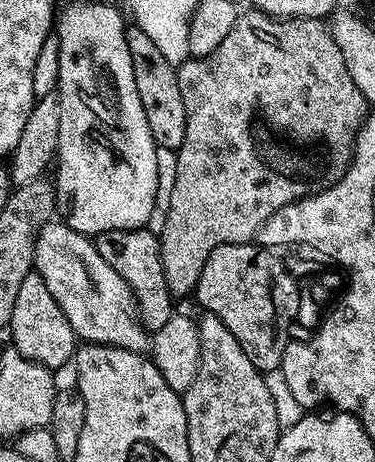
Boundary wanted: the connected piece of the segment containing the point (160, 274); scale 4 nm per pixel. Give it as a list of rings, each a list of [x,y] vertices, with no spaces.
[[[149,228],[140,229],[117,229],[107,233],[97,234],[93,238],[94,245],[104,255],[104,263],[128,283],[128,287],[134,293],[134,299],[138,303],[138,320],[142,328],[153,331],[164,327],[168,319],[175,316],[175,298],[168,291],[168,283],[164,279],[164,263],[160,255],[160,240],[157,236],[150,234]]]

